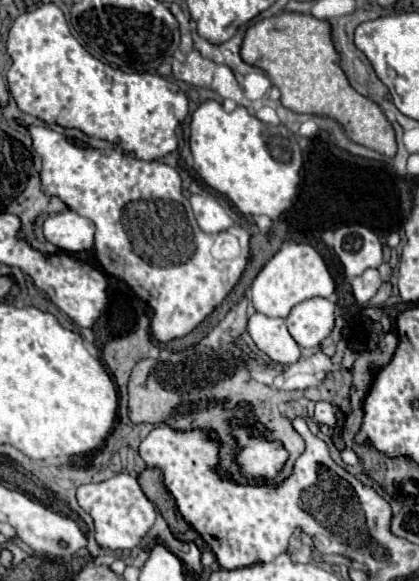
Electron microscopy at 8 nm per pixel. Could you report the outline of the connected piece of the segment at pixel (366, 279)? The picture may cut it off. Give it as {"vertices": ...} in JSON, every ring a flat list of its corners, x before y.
{"vertices":[[368,269,360,277,352,279,352,293,354,293,356,303,364,305,366,301,370,301,376,295,376,291,380,289,380,285,382,285,382,279,376,269]]}

